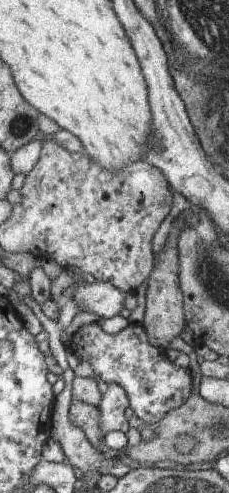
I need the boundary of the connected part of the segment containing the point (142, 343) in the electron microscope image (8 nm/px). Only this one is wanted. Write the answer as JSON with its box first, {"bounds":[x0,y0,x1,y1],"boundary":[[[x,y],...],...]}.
{"bounds":[70,323,193,425],"boundary":[[[96,323],[84,324],[70,337],[70,350],[91,364],[96,378],[113,381],[127,393],[130,407],[135,416],[148,425],[156,425],[169,410],[178,408],[192,394],[193,379],[189,368],[179,368],[170,362],[164,352],[155,348],[148,340],[147,332],[141,323],[131,323],[115,334],[108,334]]]}

